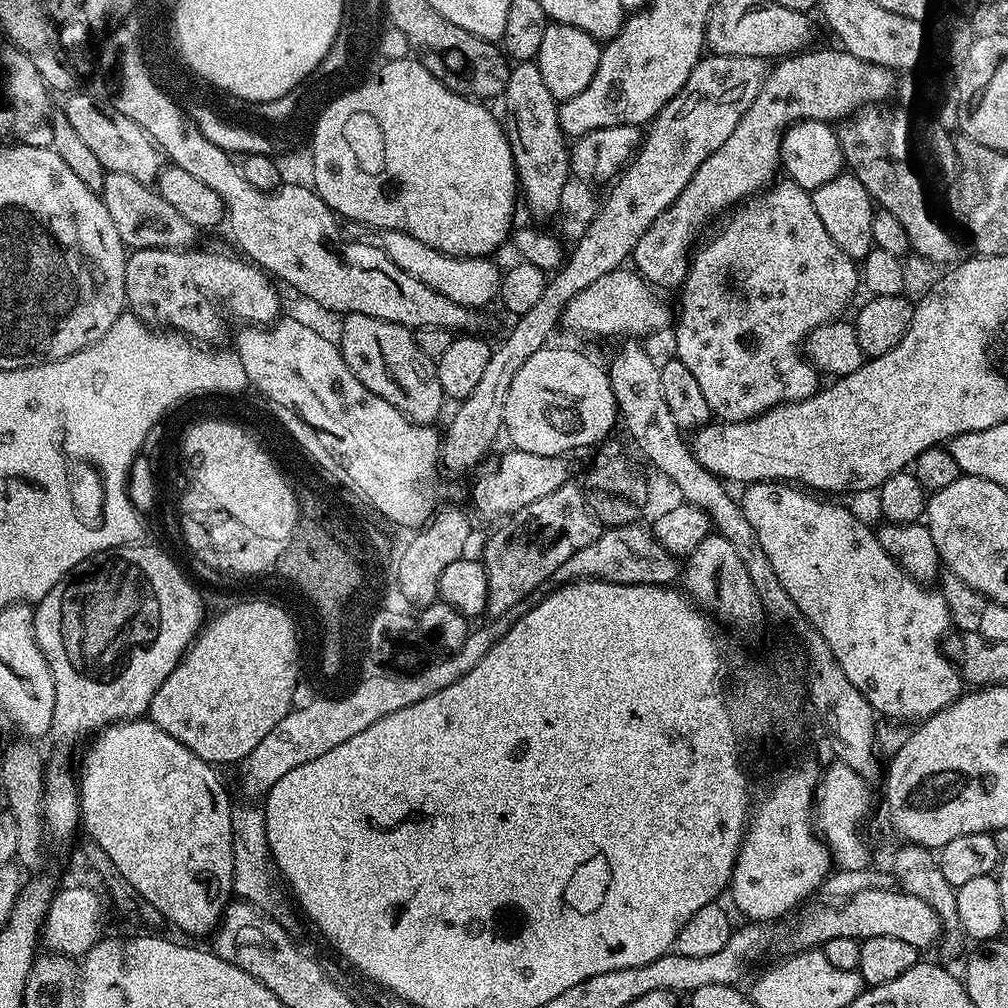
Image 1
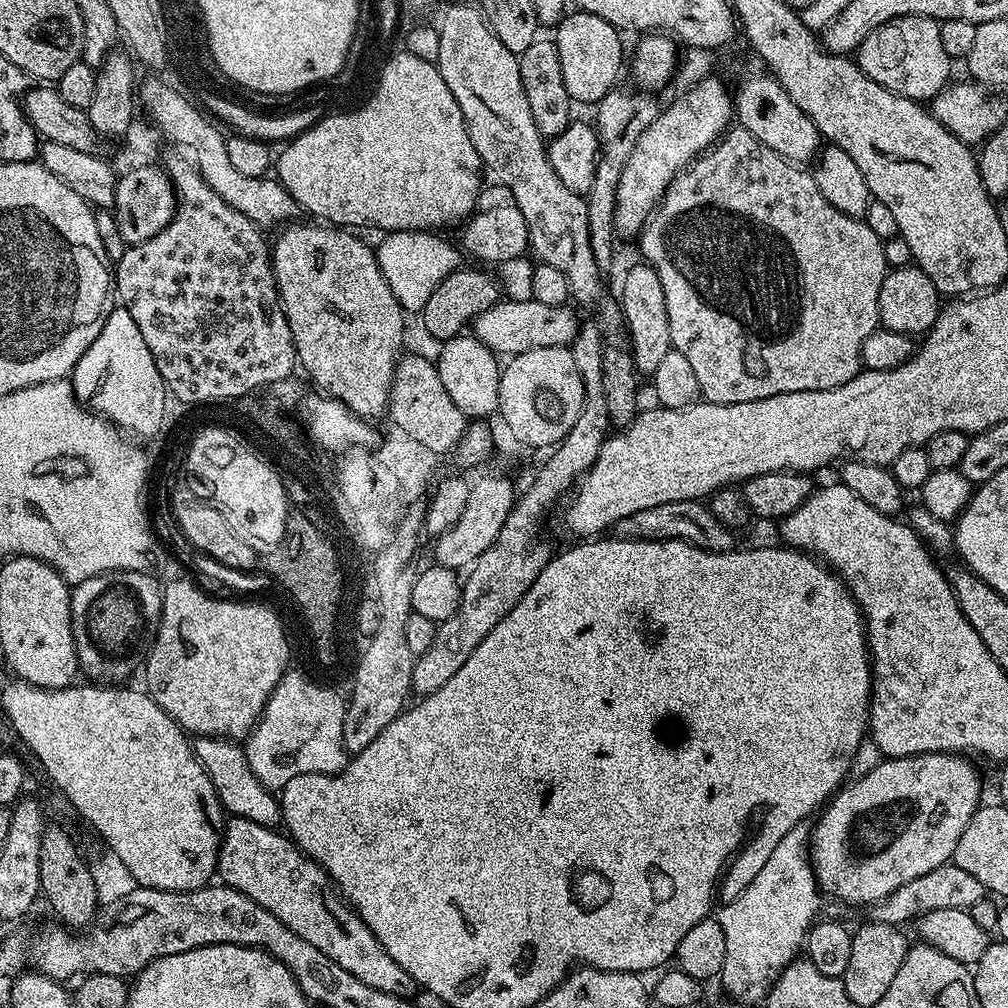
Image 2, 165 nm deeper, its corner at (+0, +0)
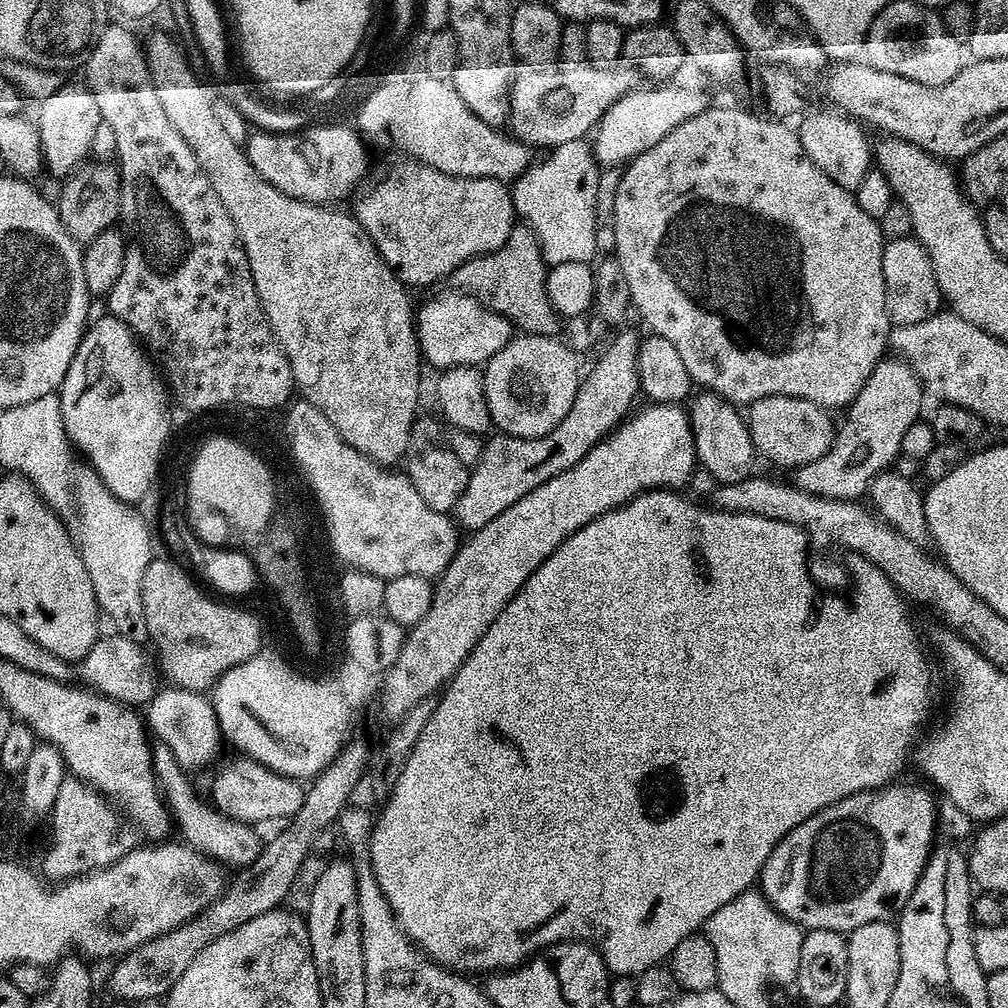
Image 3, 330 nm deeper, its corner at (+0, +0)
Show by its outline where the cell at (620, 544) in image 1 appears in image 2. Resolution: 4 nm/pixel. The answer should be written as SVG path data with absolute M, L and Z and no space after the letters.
M679 500L650 506L622 518L614 526L617 537L629 540L684 540L690 546L698 546L707 552L726 552L733 547L733 529L723 524L711 507L700 500Z

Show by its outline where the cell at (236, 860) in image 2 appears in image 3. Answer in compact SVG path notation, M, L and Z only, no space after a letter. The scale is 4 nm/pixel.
M157 743L152 749L152 771L156 774L156 786L168 805L171 819L180 827L183 843L210 860L229 869L243 869L259 858L262 839L243 819L226 816L211 806L192 789L188 781L189 773L181 769L177 758L170 752L169 746Z

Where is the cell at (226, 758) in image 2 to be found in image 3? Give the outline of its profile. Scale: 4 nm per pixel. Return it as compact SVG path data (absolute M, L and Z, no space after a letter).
M175 686L163 687L147 704L144 716L151 735L158 736L159 743L169 746L170 752L185 771L194 772L212 763L220 752L220 746L224 744L216 712L203 693Z

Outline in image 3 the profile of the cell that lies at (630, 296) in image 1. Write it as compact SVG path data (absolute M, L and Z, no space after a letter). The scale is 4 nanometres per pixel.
M451 294L436 296L424 305L419 305L415 313L416 338L420 341L420 355L436 367L436 370L457 368L458 366L483 366L498 350L512 341L513 324L505 316L487 308L472 296Z

